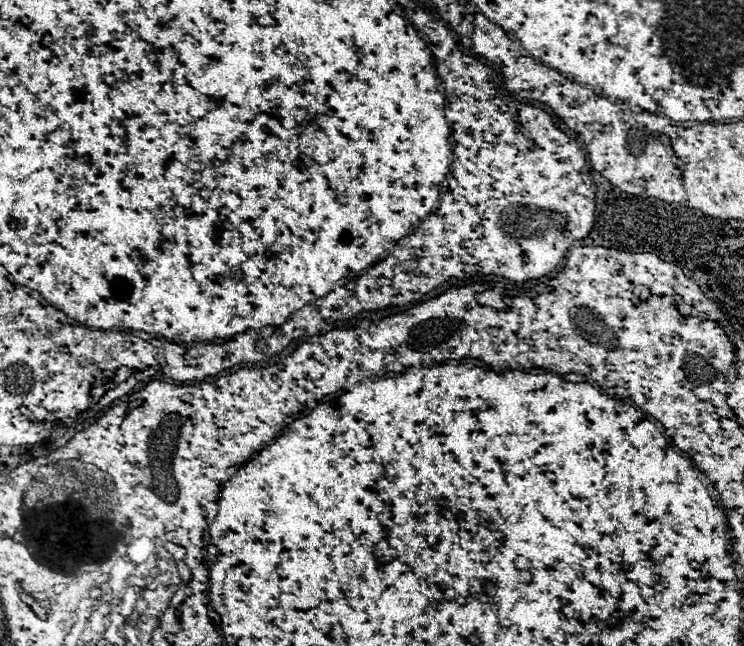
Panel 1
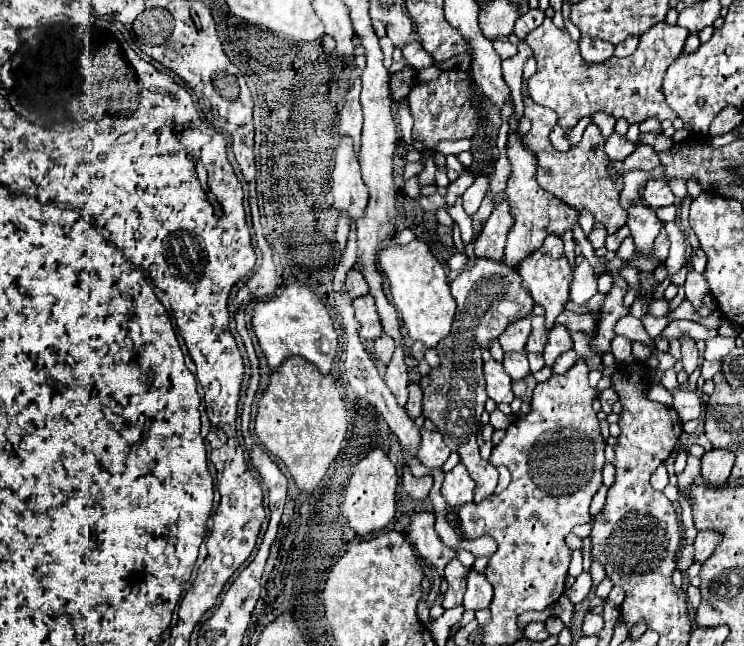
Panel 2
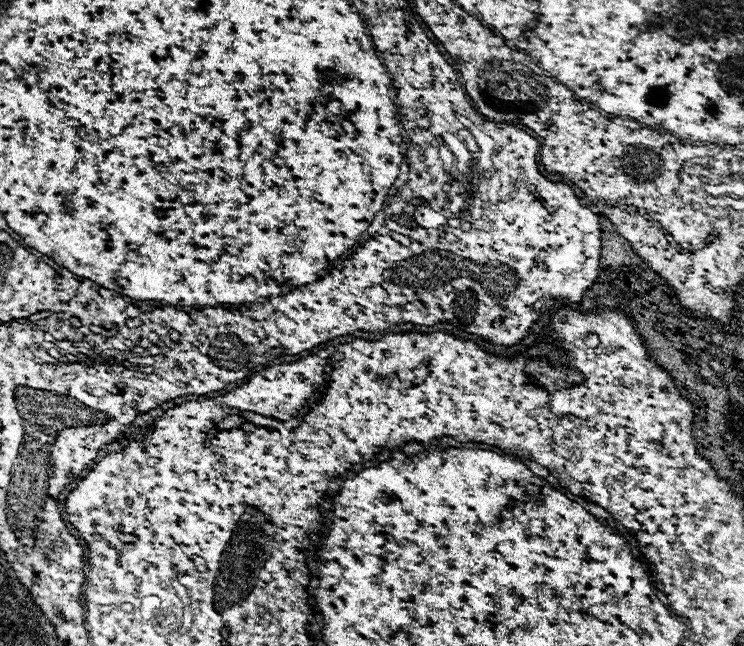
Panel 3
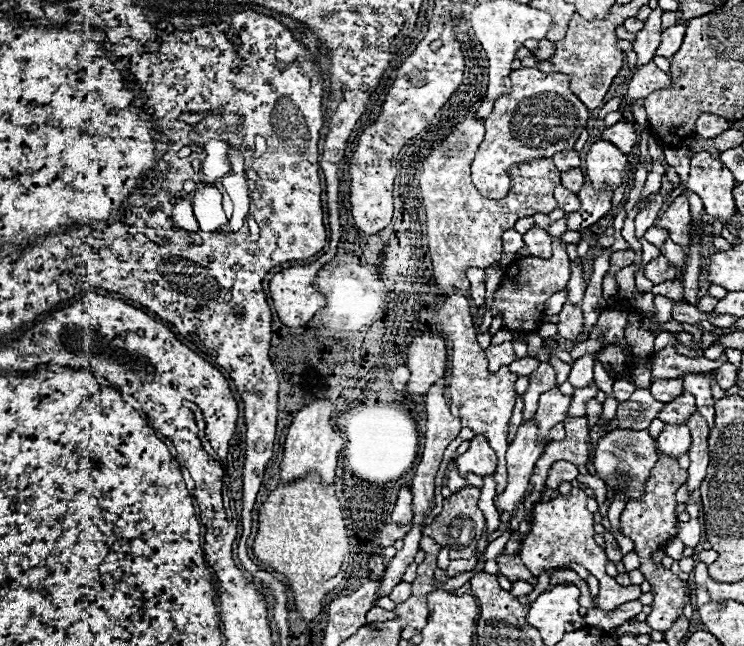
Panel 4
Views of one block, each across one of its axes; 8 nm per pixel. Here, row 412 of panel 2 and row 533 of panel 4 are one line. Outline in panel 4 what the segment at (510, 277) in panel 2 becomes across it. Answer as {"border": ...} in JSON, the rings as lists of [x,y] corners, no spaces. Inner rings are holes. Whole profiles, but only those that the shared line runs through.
{"border":[[[466,486],[460,492],[452,494],[448,500],[444,500],[444,508],[442,512],[436,516],[436,520],[424,528],[424,536],[434,538],[440,546],[450,550],[450,558],[472,558],[476,552],[476,544],[482,536],[484,530],[484,516],[478,510],[478,498],[480,498],[480,490]]]}

